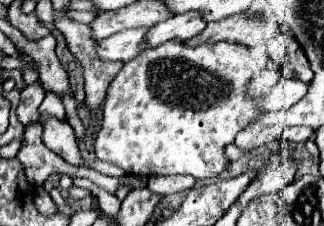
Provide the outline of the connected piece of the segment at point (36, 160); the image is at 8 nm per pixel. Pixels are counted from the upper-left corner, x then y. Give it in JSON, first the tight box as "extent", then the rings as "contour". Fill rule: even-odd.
{"extent":[18,123,80,187],"contour":[[[32,123],[32,129],[28,127],[24,133],[24,145],[18,151],[18,161],[24,167],[28,183],[34,187],[40,187],[48,175],[52,173],[66,173],[76,175],[80,173],[80,167],[74,167],[66,161],[62,161],[58,155],[54,155],[44,143],[42,143],[42,125]]]}

